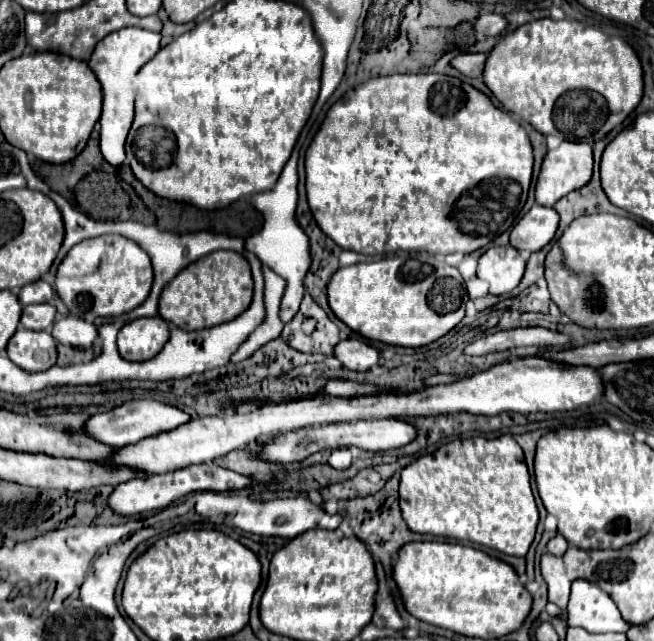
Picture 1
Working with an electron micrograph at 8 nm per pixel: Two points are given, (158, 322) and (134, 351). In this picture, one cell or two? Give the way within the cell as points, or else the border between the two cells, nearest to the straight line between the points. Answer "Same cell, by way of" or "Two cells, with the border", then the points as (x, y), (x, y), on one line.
Same cell, by way of (135, 349)

